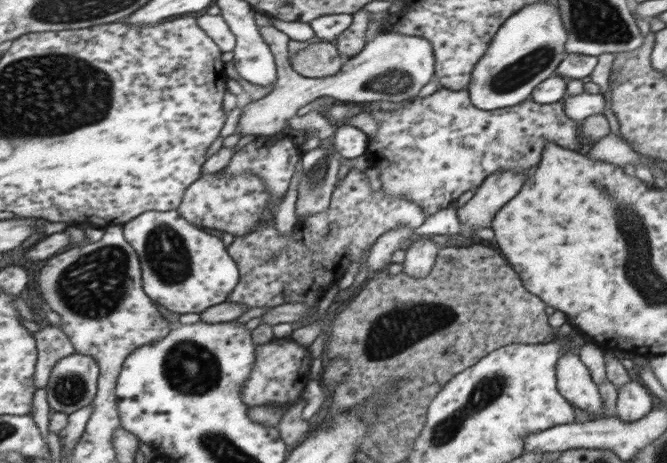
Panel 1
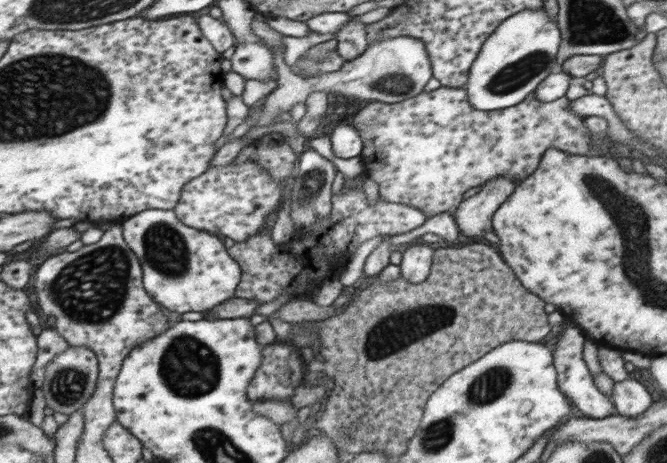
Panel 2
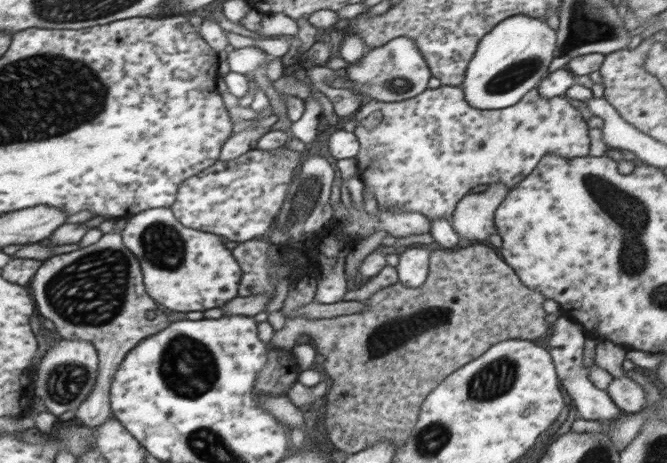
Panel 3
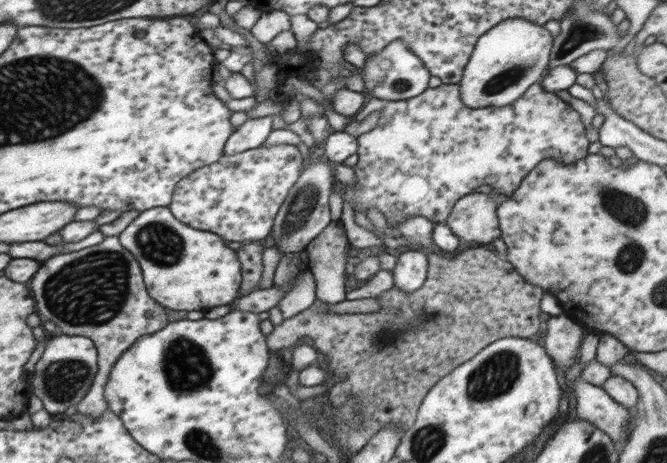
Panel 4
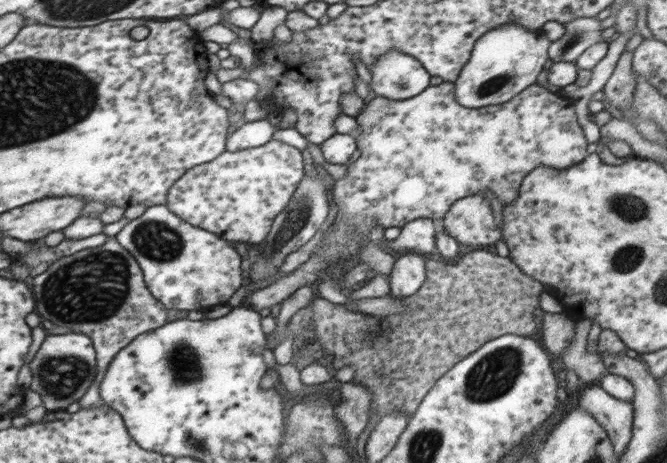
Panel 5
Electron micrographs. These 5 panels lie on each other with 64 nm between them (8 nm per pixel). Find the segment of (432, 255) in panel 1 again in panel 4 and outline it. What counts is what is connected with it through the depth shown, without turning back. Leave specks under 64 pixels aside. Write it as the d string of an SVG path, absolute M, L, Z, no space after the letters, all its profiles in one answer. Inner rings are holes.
M422 249L410 250L397 258L393 269L394 287L404 293L419 290L426 281L428 252Z

